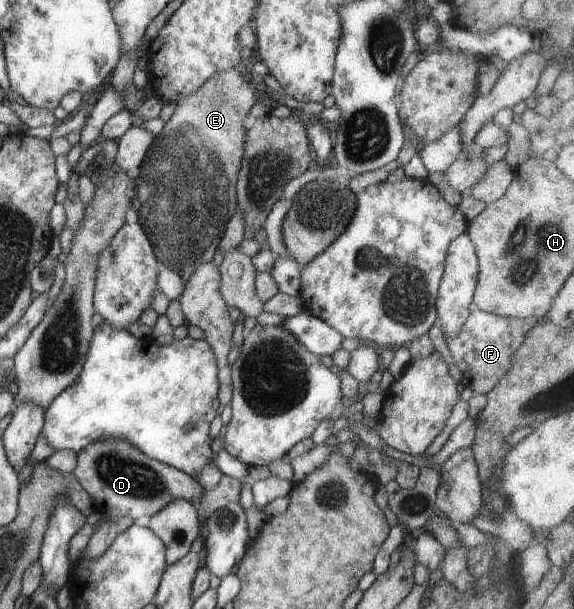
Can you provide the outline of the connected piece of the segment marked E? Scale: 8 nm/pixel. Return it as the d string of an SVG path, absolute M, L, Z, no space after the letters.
M236 69L217 72L198 92L176 105L173 116L165 122L163 129L147 148L142 164L124 173L129 181L133 181L134 209L160 266L176 272L185 284L198 268L212 262L225 224L237 211L236 185L247 140L247 129L242 122L257 102L255 88L256 85L246 81Z

